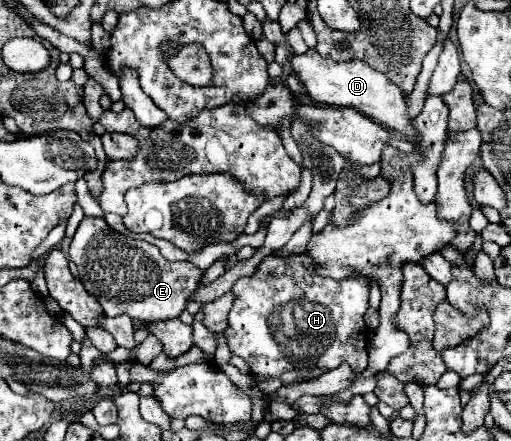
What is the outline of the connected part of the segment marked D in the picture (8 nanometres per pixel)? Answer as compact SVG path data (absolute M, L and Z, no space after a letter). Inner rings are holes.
M309 49L303 55L292 54L289 63L315 103L331 107L353 107L359 109L359 113L363 113L365 117L391 131L397 131L403 137L417 137L417 129L413 129L413 117L407 113L405 93L393 81L389 81L385 73L375 71L365 61L351 59L345 63L337 63L331 59L323 59L315 49Z

